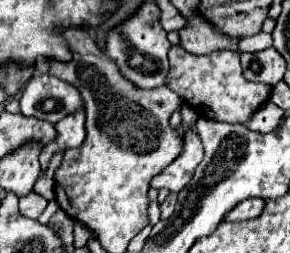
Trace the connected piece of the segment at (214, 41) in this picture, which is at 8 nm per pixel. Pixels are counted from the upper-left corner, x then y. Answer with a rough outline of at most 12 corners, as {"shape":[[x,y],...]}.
{"shape":[[201,16],[179,30],[181,48],[191,54],[237,50]]}

